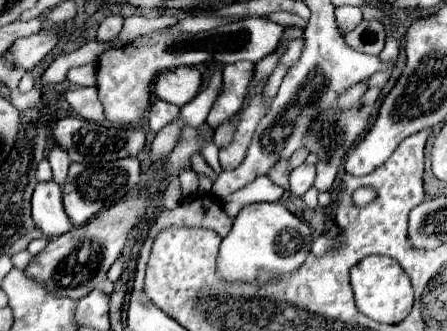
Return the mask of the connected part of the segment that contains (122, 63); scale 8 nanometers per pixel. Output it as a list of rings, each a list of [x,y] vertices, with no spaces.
[[[245,18],[199,34],[159,30],[149,36],[137,38],[125,48],[109,50],[101,56],[99,78],[97,78],[97,90],[99,90],[99,100],[105,108],[105,118],[111,124],[137,122],[145,112],[145,108],[149,106],[151,84],[161,70],[169,70],[177,66],[197,66],[213,60],[219,60],[223,64],[249,60],[255,64],[277,48],[281,32],[283,32],[283,26],[271,22],[269,18]]]

